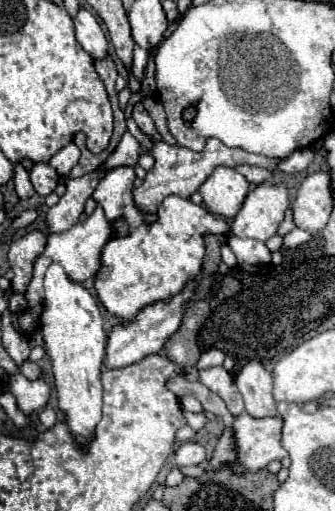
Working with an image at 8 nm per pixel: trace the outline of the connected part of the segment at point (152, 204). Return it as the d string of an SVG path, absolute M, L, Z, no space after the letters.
M208 138L204 152L192 152L192 150L188 150L188 148L182 148L182 146L170 146L170 144L166 144L166 142L158 142L150 154L154 156L156 162L154 162L152 170L146 174L142 186L132 190L134 206L138 206L138 210L142 210L144 218L146 218L146 224L152 224L152 222L158 220L156 210L158 210L160 202L162 202L166 196L176 194L176 196L182 196L182 198L190 198L190 196L204 184L204 180L212 174L212 170L214 170L216 166L236 168L236 166L240 166L240 164L252 164L252 166L260 166L260 168L274 170L276 164L280 162L280 160L274 160L274 158L250 154L250 152L246 152L246 150L240 150L240 148L228 148L228 146L224 146L218 138Z

